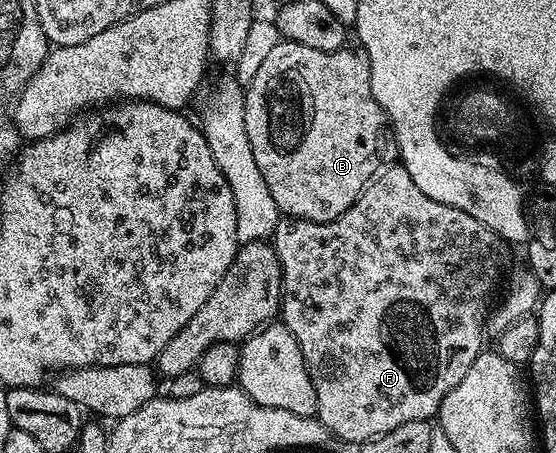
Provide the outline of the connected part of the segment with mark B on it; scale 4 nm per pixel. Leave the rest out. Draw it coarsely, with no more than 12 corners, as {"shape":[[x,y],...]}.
{"shape":[[279,41],[244,91],[281,216],[344,215],[398,152],[362,49]]}

